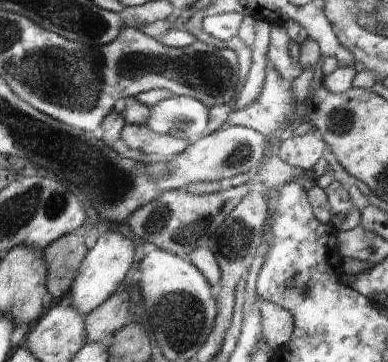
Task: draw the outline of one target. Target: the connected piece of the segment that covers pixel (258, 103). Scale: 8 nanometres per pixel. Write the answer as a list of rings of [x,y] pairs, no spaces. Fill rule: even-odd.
[[[267,63],[265,82],[259,98],[244,109],[233,110],[225,125],[250,128],[268,138],[286,123],[293,105],[290,84],[281,80],[272,64]]]

